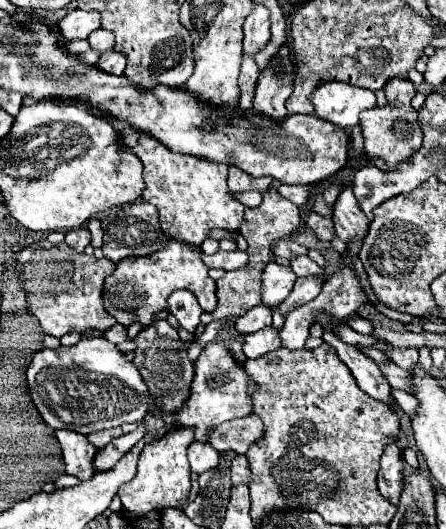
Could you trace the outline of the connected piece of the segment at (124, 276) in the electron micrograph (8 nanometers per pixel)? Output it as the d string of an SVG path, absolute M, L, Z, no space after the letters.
M168 241L168 245L162 251L156 251L152 255L144 257L126 257L122 259L114 273L106 277L104 281L104 309L108 315L112 315L120 325L130 327L132 323L140 323L142 327L148 327L154 323L154 317L164 311L166 299L172 291L186 289L194 293L200 301L200 307L204 311L214 311L218 305L216 299L216 283L208 277L208 267L200 259L202 253L192 251L188 243L182 241Z

